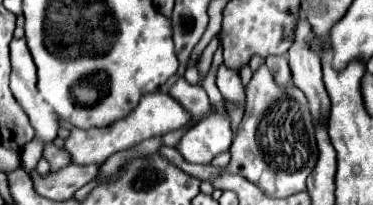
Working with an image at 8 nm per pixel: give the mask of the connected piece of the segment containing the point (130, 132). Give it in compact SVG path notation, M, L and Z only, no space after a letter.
M155 91L153 95L145 95L141 99L141 103L131 111L129 117L109 125L109 127L101 127L101 129L89 129L89 131L81 131L81 129L71 129L69 137L65 139L63 149L69 153L71 163L75 165L101 165L105 163L105 159L117 151L125 151L135 147L137 143L151 139L155 135L165 135L169 131L181 129L189 123L189 115L187 111L171 97L165 93Z

